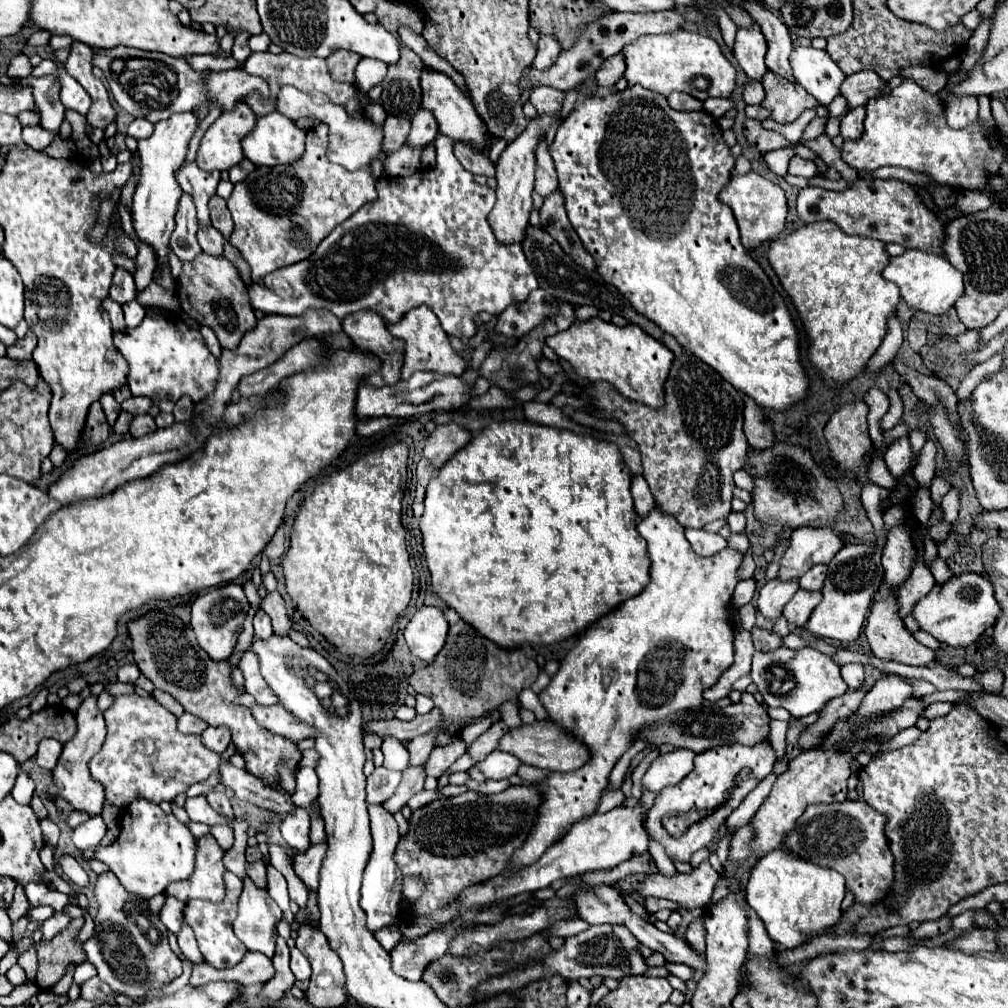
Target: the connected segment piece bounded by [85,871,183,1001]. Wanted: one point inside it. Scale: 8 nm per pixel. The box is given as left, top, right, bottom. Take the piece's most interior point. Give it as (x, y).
(129, 948)

